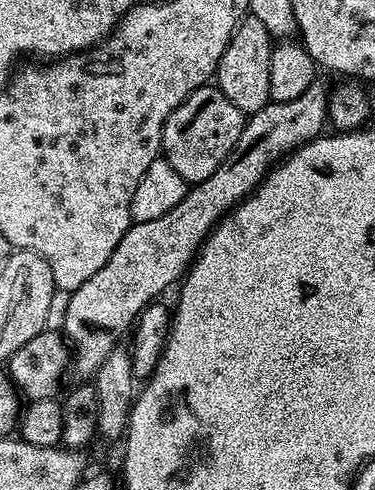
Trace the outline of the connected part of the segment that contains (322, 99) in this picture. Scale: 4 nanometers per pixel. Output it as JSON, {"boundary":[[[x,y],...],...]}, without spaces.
{"boundary":[[[316,78],[305,94],[289,98],[289,102],[272,100],[261,110],[250,113],[241,130],[241,138],[237,138],[237,146],[233,146],[225,162],[221,162],[209,178],[190,185],[185,198],[181,198],[169,214],[161,214],[161,218],[153,218],[153,222],[132,223],[121,242],[117,242],[117,250],[109,254],[109,262],[105,262],[89,282],[70,293],[61,332],[71,350],[73,372],[87,378],[94,377],[101,362],[105,362],[122,341],[119,339],[130,333],[143,307],[156,303],[170,284],[175,286],[182,281],[220,220],[242,204],[283,157],[290,156],[295,149],[308,144],[324,131],[323,126],[328,123],[331,89],[330,83]]]}

